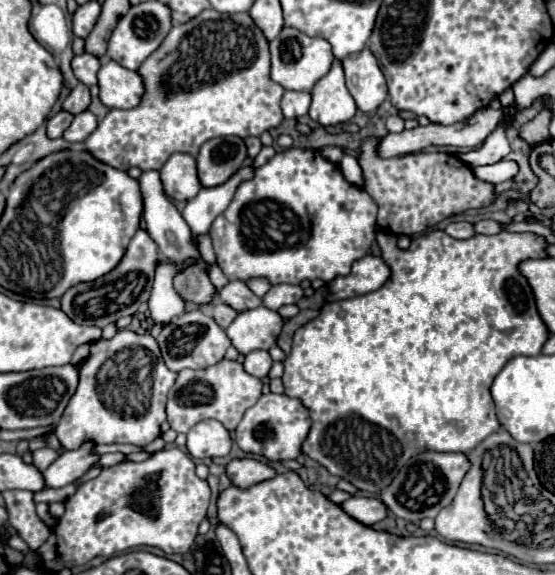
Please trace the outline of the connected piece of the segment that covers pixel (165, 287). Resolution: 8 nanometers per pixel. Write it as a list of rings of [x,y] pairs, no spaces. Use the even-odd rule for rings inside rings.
[[[161,261],[155,271],[153,293],[149,297],[149,311],[153,323],[169,323],[173,317],[187,311],[185,301],[173,289],[173,275],[177,269],[183,269],[187,263],[175,267],[167,261]]]

